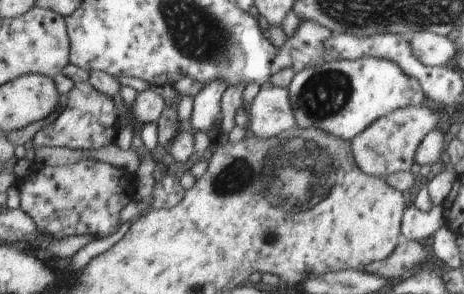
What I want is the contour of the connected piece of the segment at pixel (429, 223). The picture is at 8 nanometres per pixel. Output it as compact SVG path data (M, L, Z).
M409 205L404 210L400 224L401 238L419 242L445 224L442 205L432 207L429 212L423 212L415 208L415 205Z

